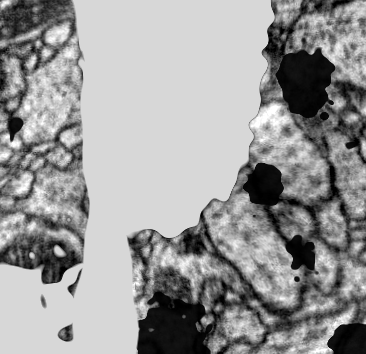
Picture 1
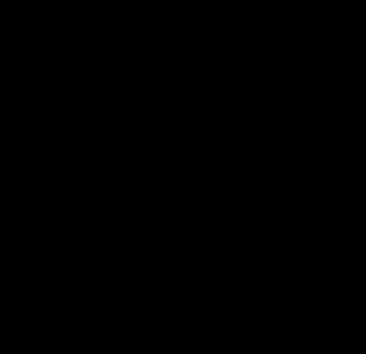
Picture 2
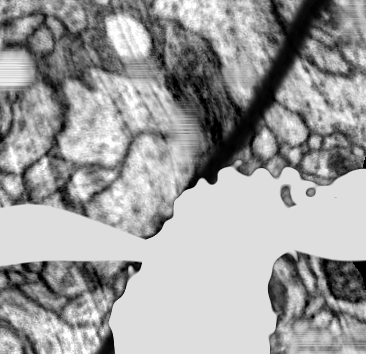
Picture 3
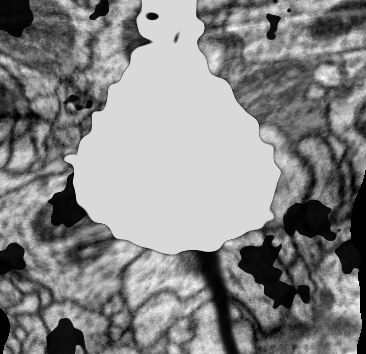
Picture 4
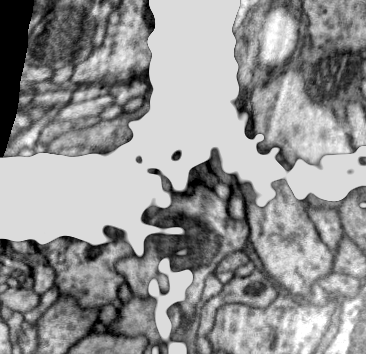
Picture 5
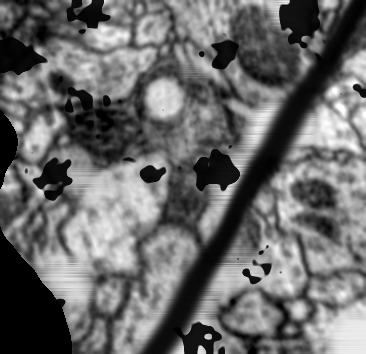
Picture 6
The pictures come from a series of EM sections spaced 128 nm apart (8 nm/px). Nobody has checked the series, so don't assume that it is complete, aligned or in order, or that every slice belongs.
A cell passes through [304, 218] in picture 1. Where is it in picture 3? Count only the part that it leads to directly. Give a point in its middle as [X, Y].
[90, 179]

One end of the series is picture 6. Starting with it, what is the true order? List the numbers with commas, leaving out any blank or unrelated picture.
6, 4, 5, 1, 3

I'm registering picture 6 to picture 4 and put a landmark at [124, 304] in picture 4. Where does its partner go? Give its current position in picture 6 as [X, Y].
[314, 303]

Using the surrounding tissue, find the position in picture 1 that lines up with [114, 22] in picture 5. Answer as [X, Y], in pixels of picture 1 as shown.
[44, 73]

